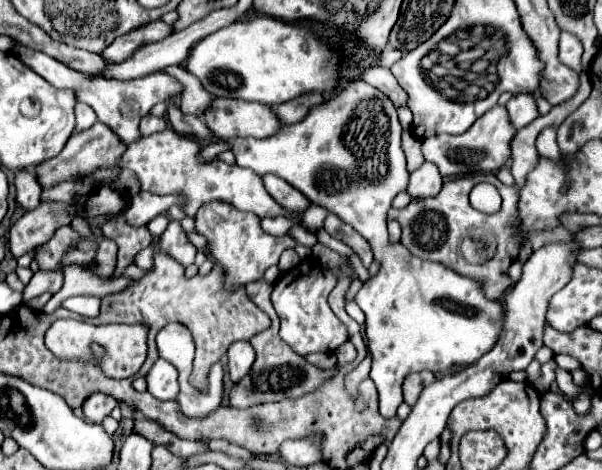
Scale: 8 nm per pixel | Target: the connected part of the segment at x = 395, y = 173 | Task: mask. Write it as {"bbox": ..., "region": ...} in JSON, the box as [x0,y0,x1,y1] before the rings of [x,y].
{"bbox":[231,80,501,418],"region":[[[361,80],[349,82],[347,86],[337,88],[337,92],[333,92],[325,102],[313,106],[301,122],[281,126],[277,134],[263,140],[235,138],[231,150],[237,158],[237,166],[251,168],[259,176],[275,174],[283,178],[309,198],[311,204],[323,206],[337,214],[343,222],[355,226],[355,230],[371,244],[375,260],[381,262],[381,270],[363,284],[355,302],[367,316],[365,334],[373,356],[369,376],[377,386],[379,414],[383,418],[393,418],[397,406],[403,402],[401,384],[407,374],[419,370],[443,372],[453,366],[469,366],[493,348],[497,330],[501,330],[499,300],[487,300],[481,294],[481,286],[477,286],[471,278],[465,278],[437,262],[421,260],[405,250],[403,244],[389,244],[387,240],[387,210],[391,208],[393,198],[407,188],[409,174],[405,170],[405,154],[401,150],[401,124],[397,120],[397,110],[381,90]]]}

